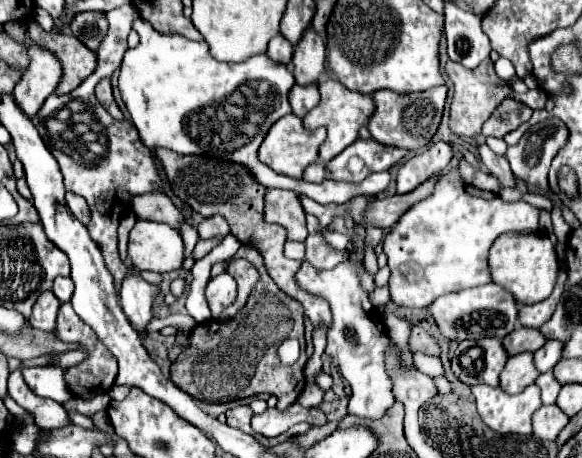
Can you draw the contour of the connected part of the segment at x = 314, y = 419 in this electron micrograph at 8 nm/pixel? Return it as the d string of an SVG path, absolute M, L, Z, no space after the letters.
M295 402L287 412L279 412L277 408L267 408L263 414L255 414L251 426L255 432L263 436L279 436L299 422L323 426L325 414L319 408L303 408Z

